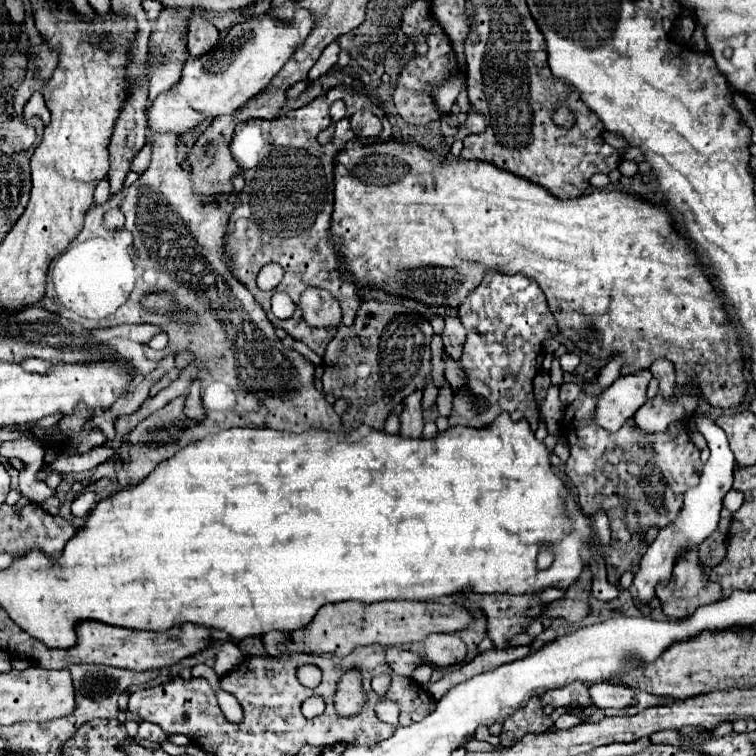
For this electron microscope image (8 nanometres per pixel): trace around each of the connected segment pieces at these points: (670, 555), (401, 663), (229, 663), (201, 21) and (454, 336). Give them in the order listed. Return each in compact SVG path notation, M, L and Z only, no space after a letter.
M695 413L693 419L695 419L695 425L697 425L697 431L703 433L703 437L707 439L711 457L701 469L699 485L685 491L683 507L681 507L677 519L673 523L661 527L657 539L649 545L647 553L643 555L643 559L639 563L639 571L635 573L633 587L637 589L639 603L643 603L643 605L651 603L651 599L655 597L655 587L657 585L667 585L671 581L671 571L673 571L673 565L677 563L681 551L685 551L689 547L697 547L703 539L707 539L717 529L719 513L721 513L721 501L723 501L725 493L731 489L731 483L733 483L735 457L729 449L725 431L707 413Z
M387 647L385 649L385 659L389 663L389 667L393 671L397 671L399 675L411 675L411 671L415 669L415 665L423 663L423 659L411 651L403 651L397 647Z
M217 641L217 647L219 647L219 653L215 655L215 667L213 669L221 677L221 675L229 673L243 659L243 653L231 641Z
M195 9L189 17L189 31L187 31L187 49L191 57L203 55L211 51L219 41L219 31L209 23L203 9Z
M451 315L445 317L445 329L443 329L441 339L443 339L445 351L459 361L461 345L463 345L463 339L465 339L465 327L463 327L459 317L451 317Z

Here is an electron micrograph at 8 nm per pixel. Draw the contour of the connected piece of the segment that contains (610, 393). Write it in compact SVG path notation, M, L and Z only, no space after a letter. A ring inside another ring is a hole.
M641 369L615 379L611 387L601 393L597 401L597 425L607 431L617 431L621 423L635 415L637 407L647 399L647 385L651 381L649 369Z

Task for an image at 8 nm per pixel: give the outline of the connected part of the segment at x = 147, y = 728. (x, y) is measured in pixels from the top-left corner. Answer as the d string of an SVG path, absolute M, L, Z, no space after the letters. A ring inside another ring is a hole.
M139 723L139 731L137 731L137 739L149 739L153 743L161 743L167 739L167 733L161 731L161 727L157 727L155 723Z

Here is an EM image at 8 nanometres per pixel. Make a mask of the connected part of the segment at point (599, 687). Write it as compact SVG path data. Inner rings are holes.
M593 683L589 687L589 695L593 699L595 707L629 707L635 703L635 693L631 687L617 685L617 683Z

